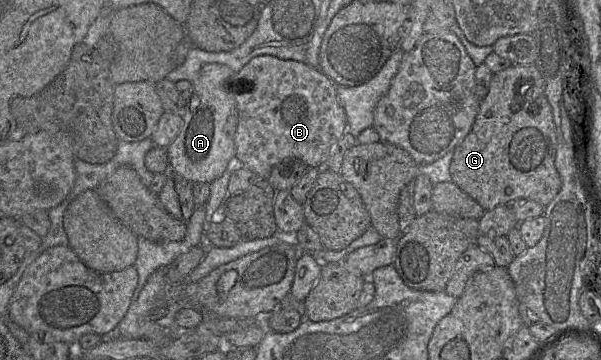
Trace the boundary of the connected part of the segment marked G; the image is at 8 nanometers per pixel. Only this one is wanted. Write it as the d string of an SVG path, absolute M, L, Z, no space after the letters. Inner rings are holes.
M534 64L511 65L493 74L489 90L480 100L471 130L453 150L449 166L451 182L474 199L484 211L492 210L498 205L511 204L516 199L533 200L546 206L561 188L554 162L556 150L556 127L540 72ZM521 81L524 81L525 87L518 90Z

